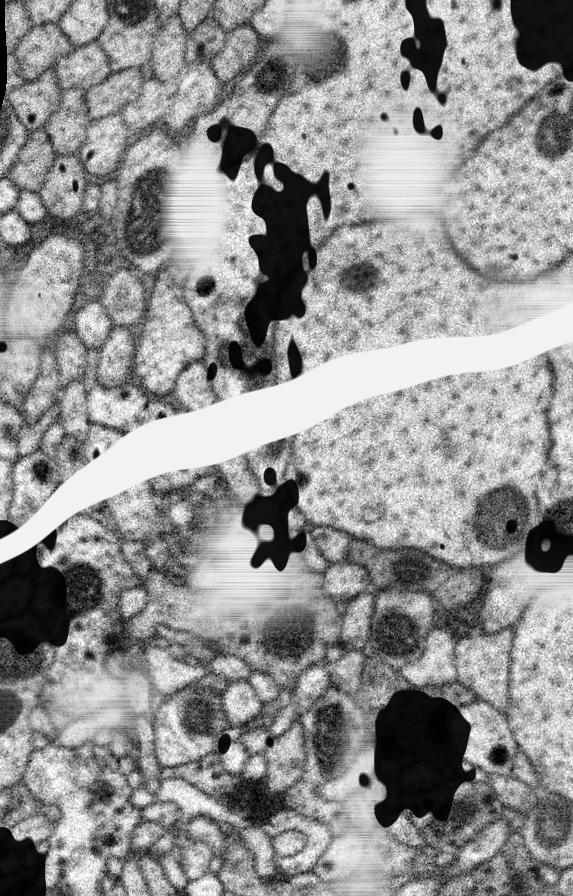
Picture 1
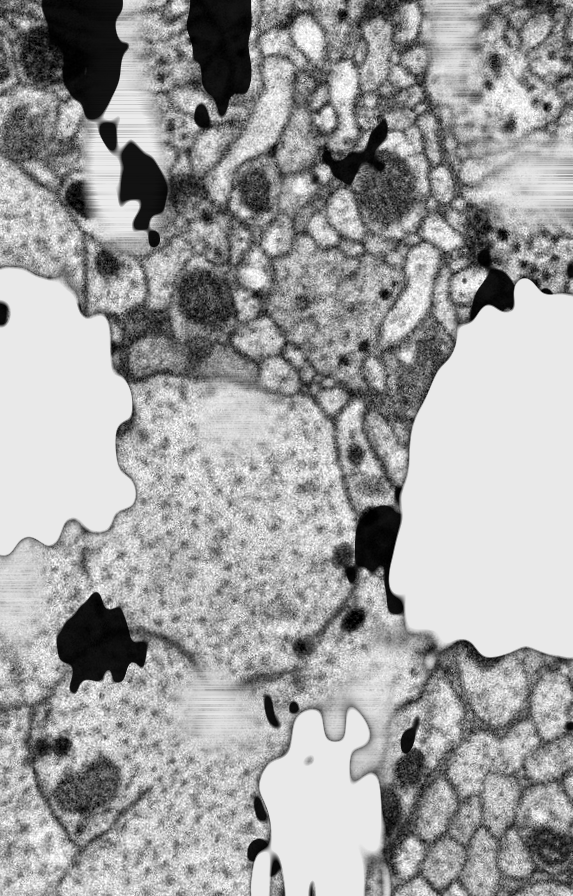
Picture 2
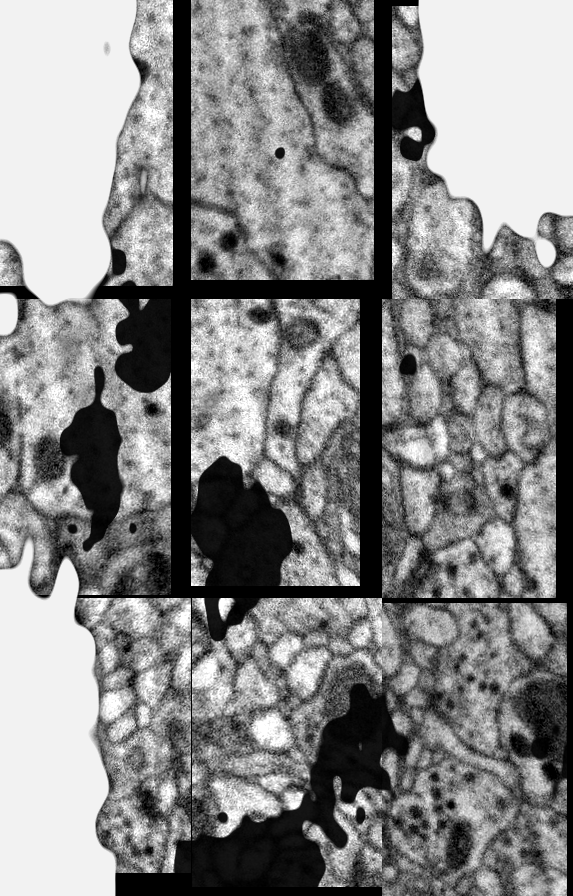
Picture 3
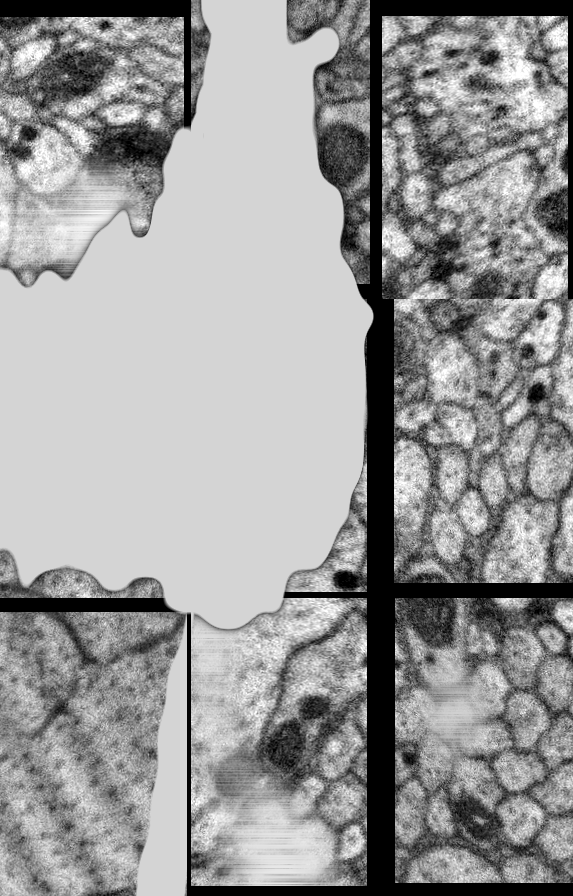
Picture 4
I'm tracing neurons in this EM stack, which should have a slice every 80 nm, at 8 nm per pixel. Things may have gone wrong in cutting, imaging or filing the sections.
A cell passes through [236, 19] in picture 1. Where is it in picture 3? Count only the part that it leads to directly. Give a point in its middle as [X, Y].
[397, 46]

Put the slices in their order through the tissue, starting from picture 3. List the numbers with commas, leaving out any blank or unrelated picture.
3, 2, 4, 1

